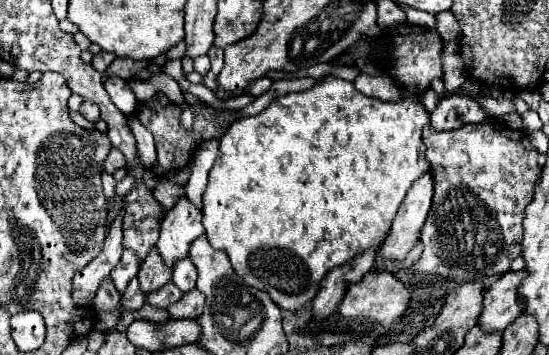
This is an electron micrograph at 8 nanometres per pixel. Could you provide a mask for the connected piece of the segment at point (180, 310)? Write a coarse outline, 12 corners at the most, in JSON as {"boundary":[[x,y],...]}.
{"boundary":[[192,289],[168,307],[174,319],[198,319],[206,297]]}

